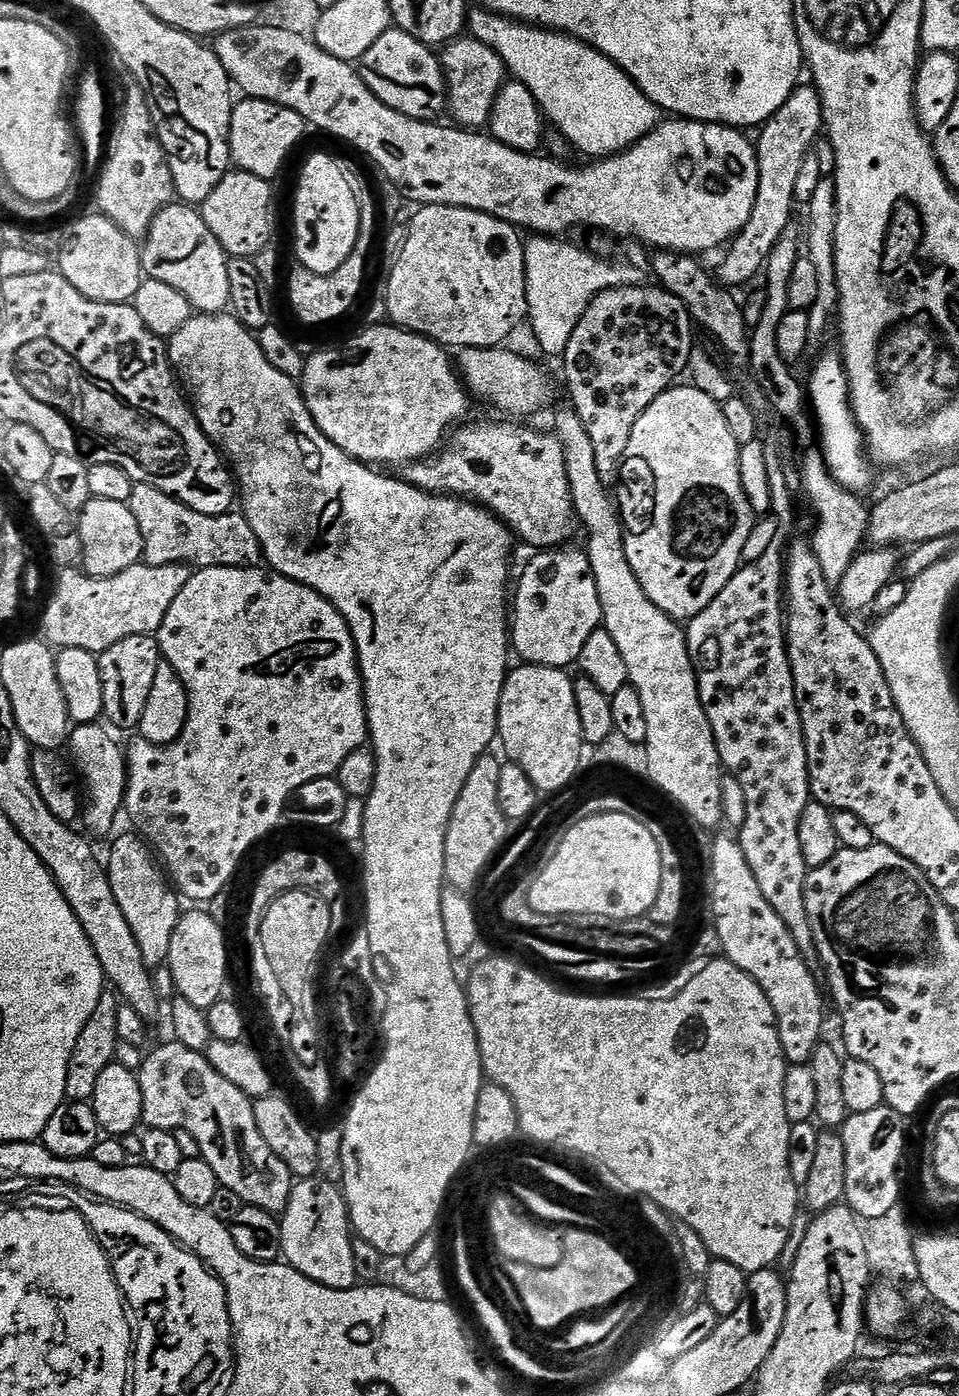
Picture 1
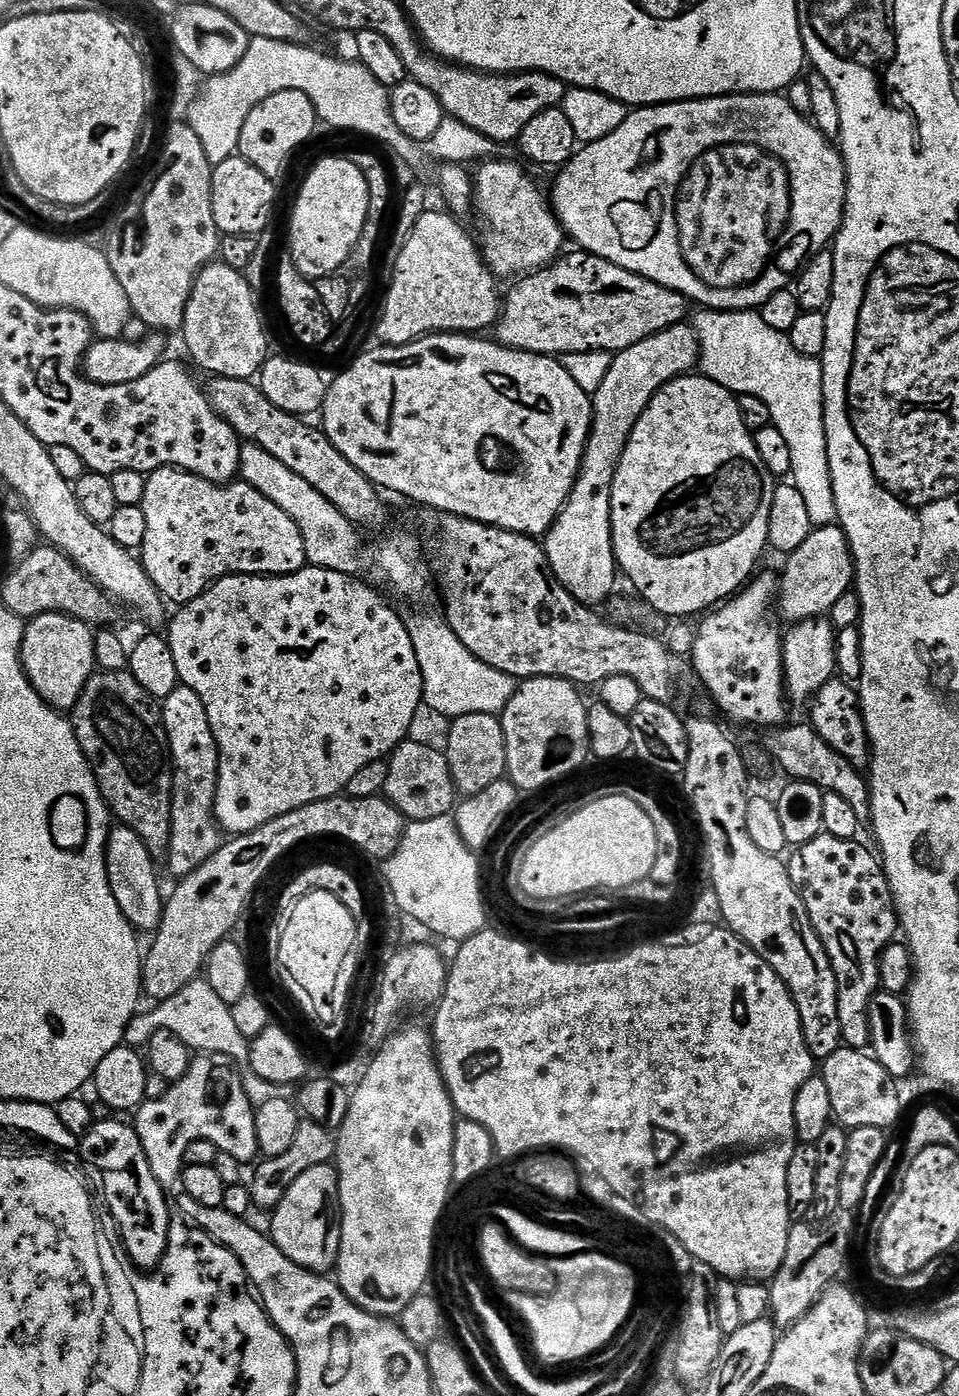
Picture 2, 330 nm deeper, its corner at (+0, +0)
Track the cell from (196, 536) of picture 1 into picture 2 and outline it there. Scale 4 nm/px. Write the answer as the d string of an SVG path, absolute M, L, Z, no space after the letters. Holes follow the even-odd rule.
M159 468L146 476L146 494L142 494L140 503L142 514L146 514L146 538L142 549L142 563L150 582L159 590L169 605L183 606L198 598L209 586L216 583L223 576L289 576L298 570L302 570L308 564L306 558L305 542L302 538L302 530L296 525L296 521L285 510L279 509L270 498L252 485L243 482L233 482L231 484L215 484L206 478L196 476L192 472L186 472L183 468Z

